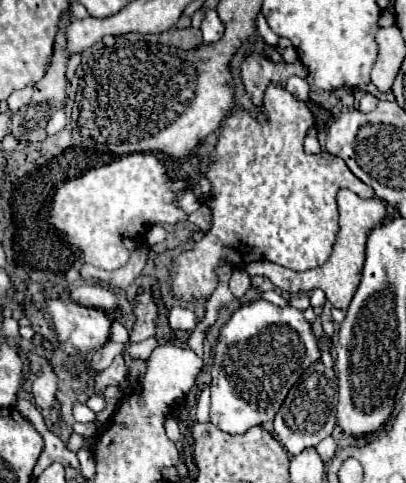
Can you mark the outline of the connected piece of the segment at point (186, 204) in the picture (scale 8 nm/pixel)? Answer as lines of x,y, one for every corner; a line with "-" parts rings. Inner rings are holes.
190,190
185,191
185,193
183,192
181,196
179,196
177,205
182,211
186,211
186,213
194,213
194,211
200,208
197,197

